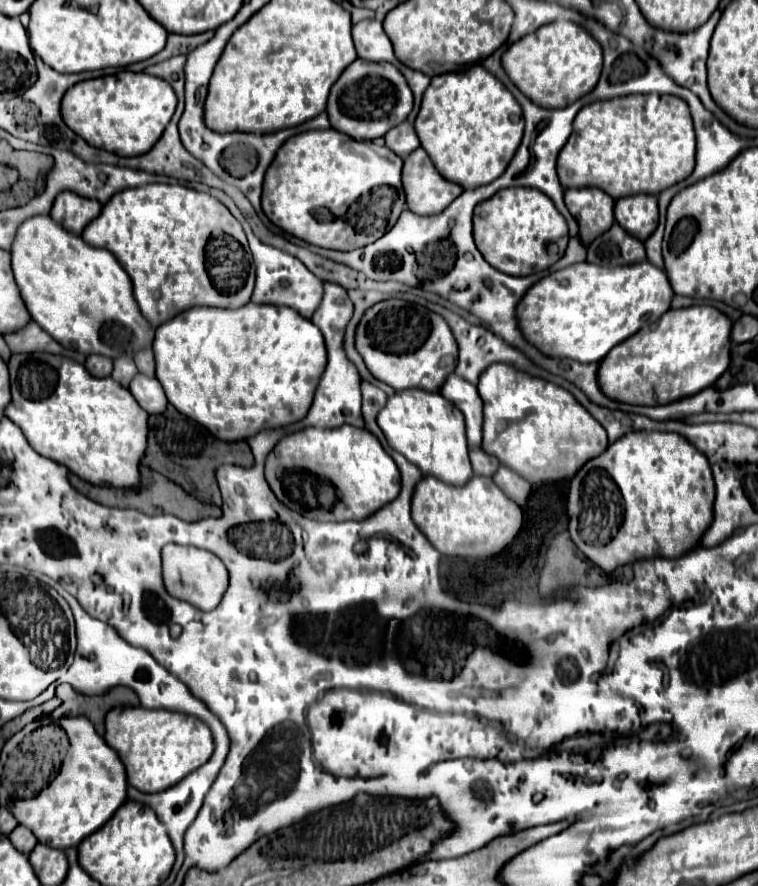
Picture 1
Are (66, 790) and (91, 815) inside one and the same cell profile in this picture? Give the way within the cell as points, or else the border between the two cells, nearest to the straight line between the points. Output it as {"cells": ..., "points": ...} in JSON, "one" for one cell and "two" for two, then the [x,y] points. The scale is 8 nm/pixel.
{"cells":"one","points":[[81,798]]}

